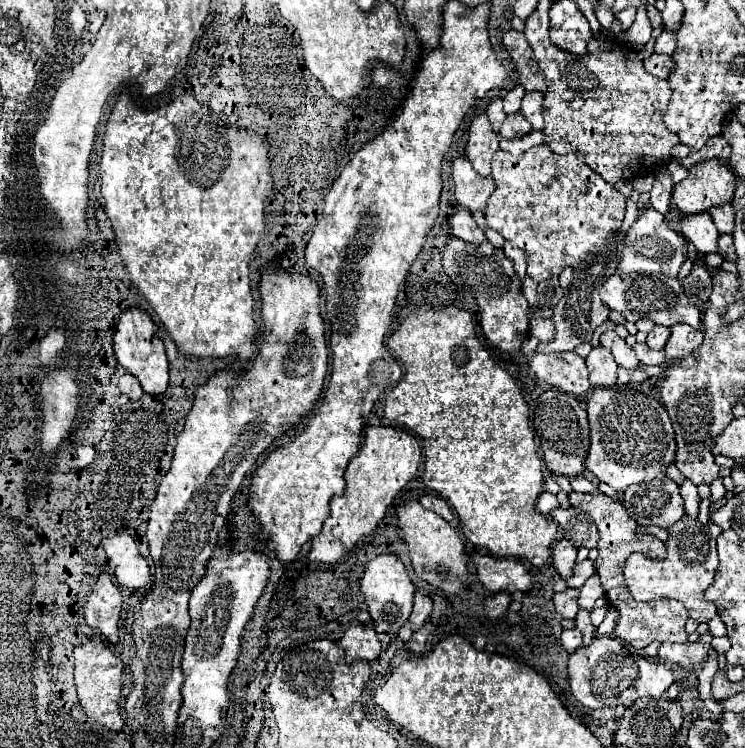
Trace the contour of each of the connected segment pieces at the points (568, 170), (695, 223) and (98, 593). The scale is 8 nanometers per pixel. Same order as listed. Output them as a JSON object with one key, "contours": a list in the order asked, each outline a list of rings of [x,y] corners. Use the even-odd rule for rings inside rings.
{"contours":[[[[545,143],[525,151],[523,155],[509,155],[507,151],[497,151],[491,161],[491,177],[497,183],[497,189],[487,199],[485,219],[487,227],[499,231],[515,247],[523,249],[529,255],[527,275],[541,283],[547,277],[559,277],[565,265],[579,267],[585,263],[587,253],[601,241],[605,241],[613,231],[621,227],[625,215],[625,197],[599,173],[595,173],[579,153],[557,155]]],[[[693,213],[693,215],[683,215],[681,217],[681,225],[679,225],[679,233],[689,239],[695,249],[703,255],[707,253],[715,253],[717,251],[717,239],[719,239],[719,231],[713,225],[713,219],[709,213]]],[[[101,573],[87,603],[85,603],[85,621],[89,627],[99,629],[111,643],[119,641],[119,613],[123,597],[119,587],[111,581],[109,573]]]]}

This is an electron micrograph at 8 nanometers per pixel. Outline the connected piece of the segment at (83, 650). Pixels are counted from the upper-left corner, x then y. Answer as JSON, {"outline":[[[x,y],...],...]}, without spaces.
{"outline":[[[93,635],[85,645],[75,647],[73,659],[75,659],[75,685],[77,685],[81,707],[91,719],[97,719],[101,725],[119,731],[123,727],[123,717],[119,711],[119,699],[123,689],[121,687],[123,661],[103,643],[99,635]]]}

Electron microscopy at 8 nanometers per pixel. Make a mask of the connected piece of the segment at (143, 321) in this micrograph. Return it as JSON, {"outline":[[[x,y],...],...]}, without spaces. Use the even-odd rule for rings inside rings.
{"outline":[[[129,307],[121,317],[119,317],[119,325],[113,337],[113,349],[117,355],[117,361],[139,379],[141,387],[145,393],[151,395],[159,395],[167,389],[167,381],[169,381],[169,363],[167,363],[167,355],[165,355],[165,345],[163,339],[159,339],[159,327],[153,323],[153,319],[137,309],[137,307]]]}

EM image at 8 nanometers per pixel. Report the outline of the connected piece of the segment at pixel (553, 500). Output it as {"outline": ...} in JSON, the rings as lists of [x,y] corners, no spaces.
{"outline":[[[543,491],[541,495],[539,495],[539,499],[537,499],[537,509],[539,509],[539,513],[543,513],[543,515],[549,515],[553,509],[557,509],[559,507],[559,501],[557,501],[557,497],[553,495],[553,493],[549,493],[549,491]]]}

